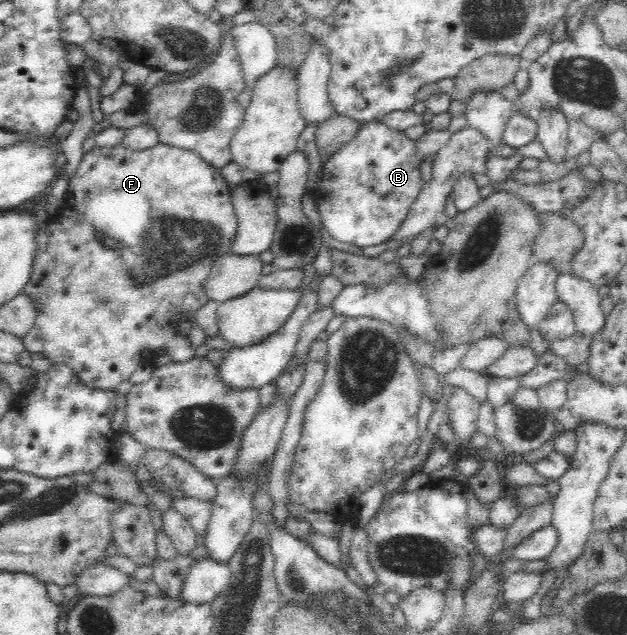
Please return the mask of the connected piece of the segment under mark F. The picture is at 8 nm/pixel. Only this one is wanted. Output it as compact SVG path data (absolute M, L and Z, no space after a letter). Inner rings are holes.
M160 143L144 150L130 150L119 144L104 148L95 146L84 153L77 171L70 176L69 188L63 202L60 202L61 212L57 212L46 220L35 232L35 253L29 272L29 281L24 286L23 294L26 294L32 301L32 305L36 308L37 318L29 334L23 337L26 351L32 355L44 356L52 364L64 363L70 366L86 385L106 387L112 390L115 390L121 382L128 380L138 368L142 368L142 364L153 351L165 349L166 355L174 362L186 362L194 358L195 347L191 346L188 336L179 333L177 328L180 322L193 319L196 312L208 302L203 280L209 275L215 258L229 252L237 227L230 186L219 174L218 167L204 162L204 159L193 150ZM114 210L120 210L120 218L131 218L132 222L136 222L136 226L140 226L140 230L136 230L136 238L140 238L140 242L128 242L128 237L122 237L122 242L101 240L101 229L98 224L104 222L104 214L114 214Z

